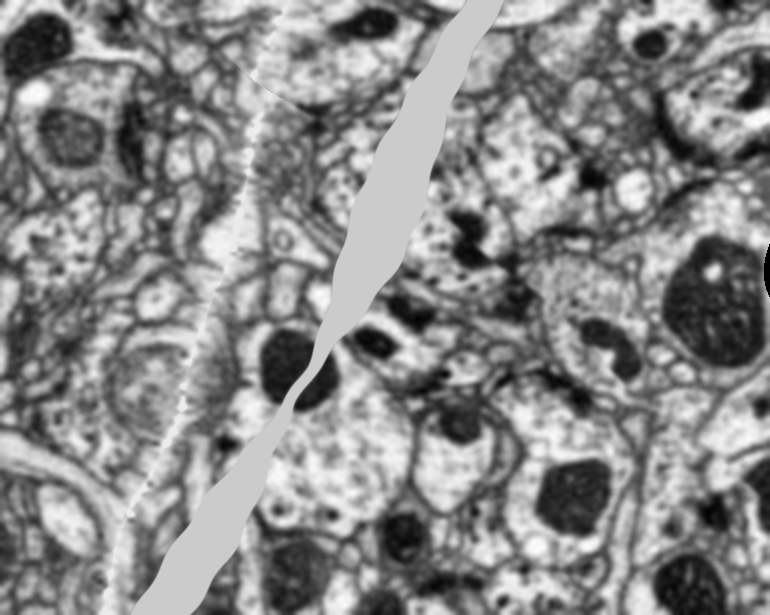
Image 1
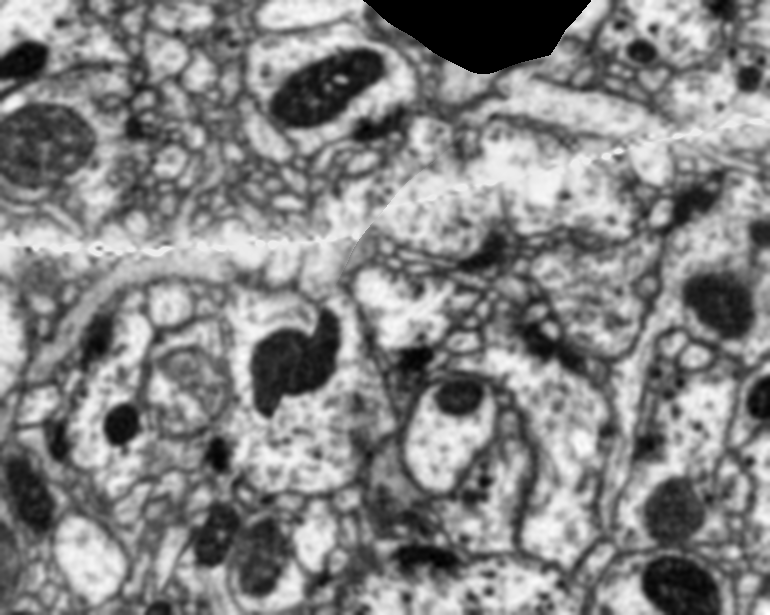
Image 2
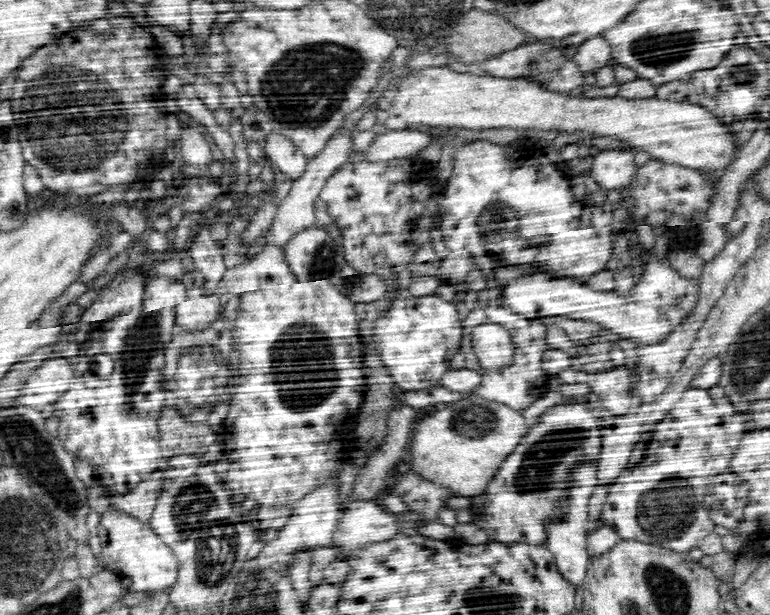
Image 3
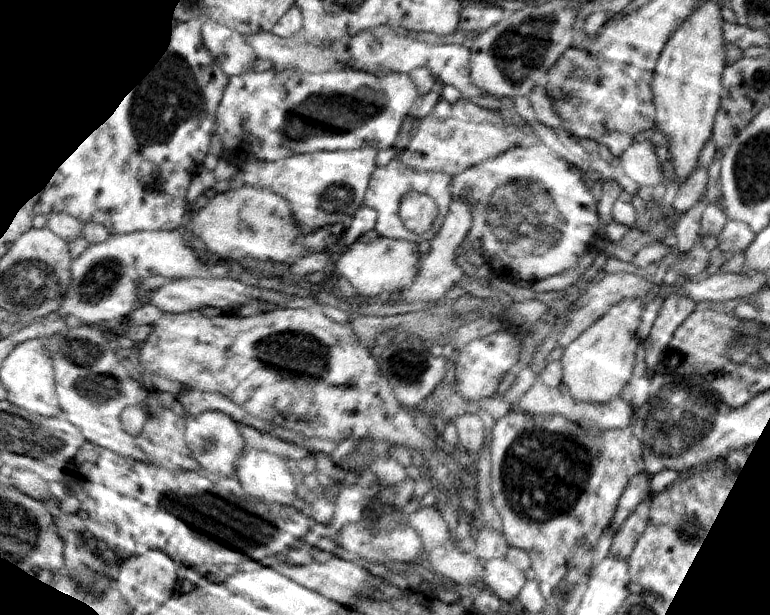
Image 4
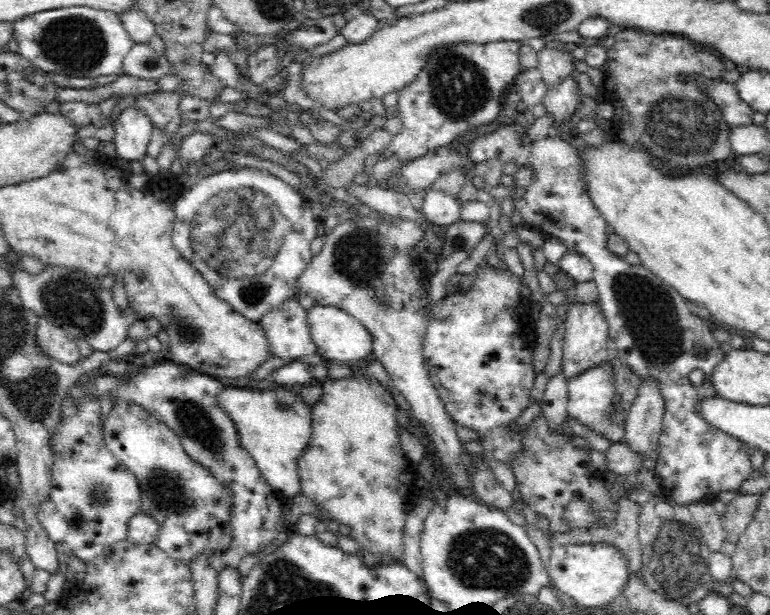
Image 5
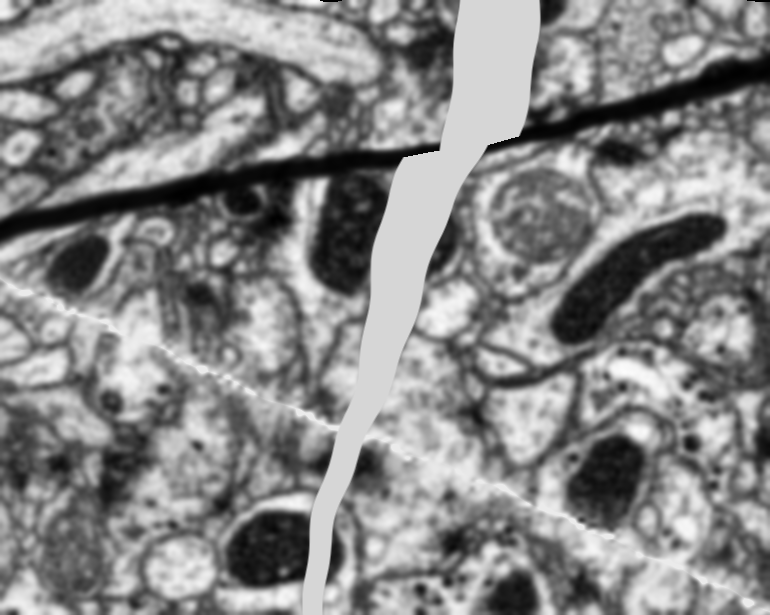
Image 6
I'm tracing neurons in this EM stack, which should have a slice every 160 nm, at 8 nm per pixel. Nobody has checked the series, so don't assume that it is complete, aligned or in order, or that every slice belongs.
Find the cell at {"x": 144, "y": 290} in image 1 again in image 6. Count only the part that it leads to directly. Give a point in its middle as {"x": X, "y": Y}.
{"x": 138, "y": 325}

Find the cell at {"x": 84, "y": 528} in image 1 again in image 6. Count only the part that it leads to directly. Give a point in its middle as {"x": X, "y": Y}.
{"x": 183, "y": 568}

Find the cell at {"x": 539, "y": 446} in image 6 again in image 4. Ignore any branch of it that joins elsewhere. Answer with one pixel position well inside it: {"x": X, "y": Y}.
{"x": 326, "y": 188}

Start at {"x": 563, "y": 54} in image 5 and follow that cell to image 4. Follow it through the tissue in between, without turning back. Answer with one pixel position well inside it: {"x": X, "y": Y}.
{"x": 502, "y": 577}

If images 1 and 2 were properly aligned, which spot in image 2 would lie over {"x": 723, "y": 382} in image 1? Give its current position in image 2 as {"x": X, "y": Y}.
{"x": 726, "y": 368}

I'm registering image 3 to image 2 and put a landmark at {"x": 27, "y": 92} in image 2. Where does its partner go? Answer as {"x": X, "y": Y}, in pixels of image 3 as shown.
{"x": 47, "y": 58}

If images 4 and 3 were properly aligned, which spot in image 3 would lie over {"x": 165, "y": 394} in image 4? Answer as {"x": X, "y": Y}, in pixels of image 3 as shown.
{"x": 216, "y": 446}

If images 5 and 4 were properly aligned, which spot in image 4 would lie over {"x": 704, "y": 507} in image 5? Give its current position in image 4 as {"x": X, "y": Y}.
{"x": 56, "y": 474}

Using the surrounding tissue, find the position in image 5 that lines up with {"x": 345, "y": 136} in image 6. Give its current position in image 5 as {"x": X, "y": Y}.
{"x": 393, "y": 123}

